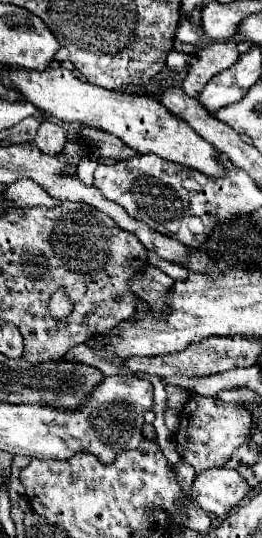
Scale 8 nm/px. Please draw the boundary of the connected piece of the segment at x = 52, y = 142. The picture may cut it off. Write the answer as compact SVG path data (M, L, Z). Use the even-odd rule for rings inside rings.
M43 121L39 131L37 131L37 137L35 137L35 145L41 149L41 153L47 153L47 155L55 155L57 151L63 149L63 143L65 143L65 131L61 125L53 123L53 121Z

